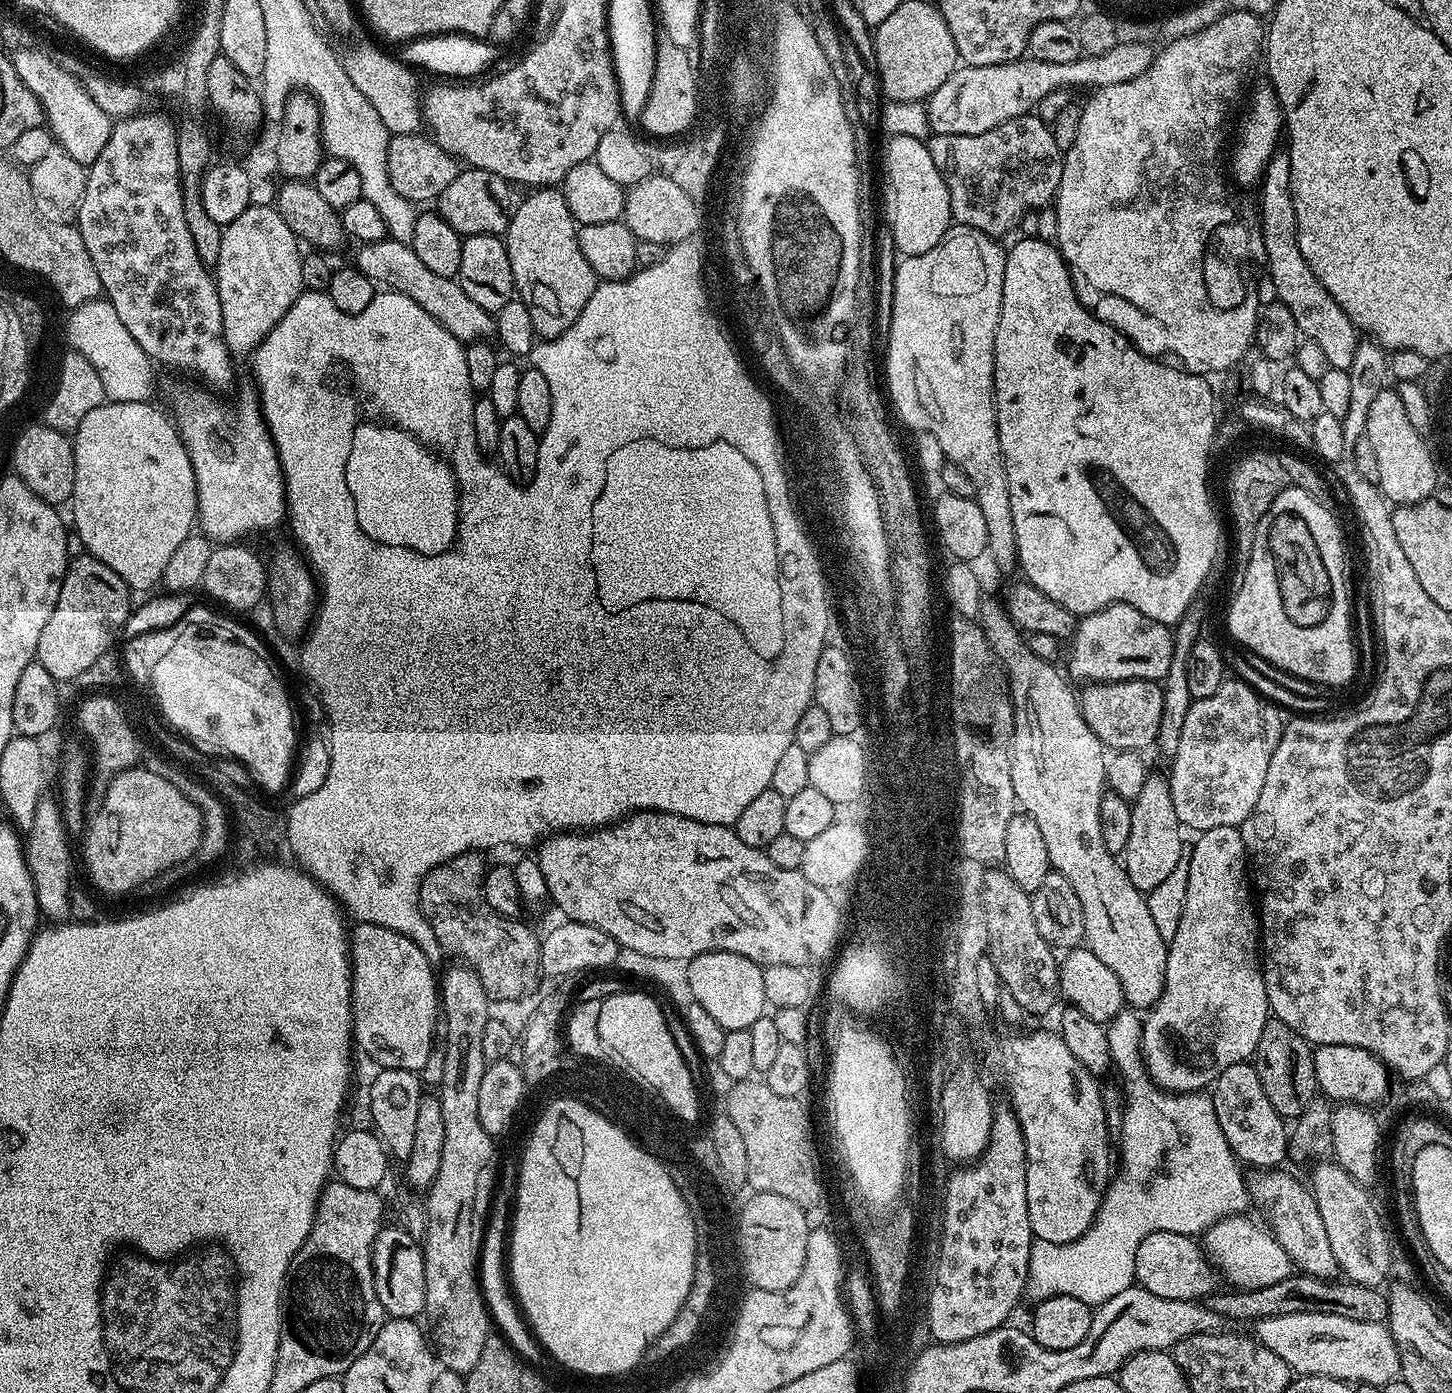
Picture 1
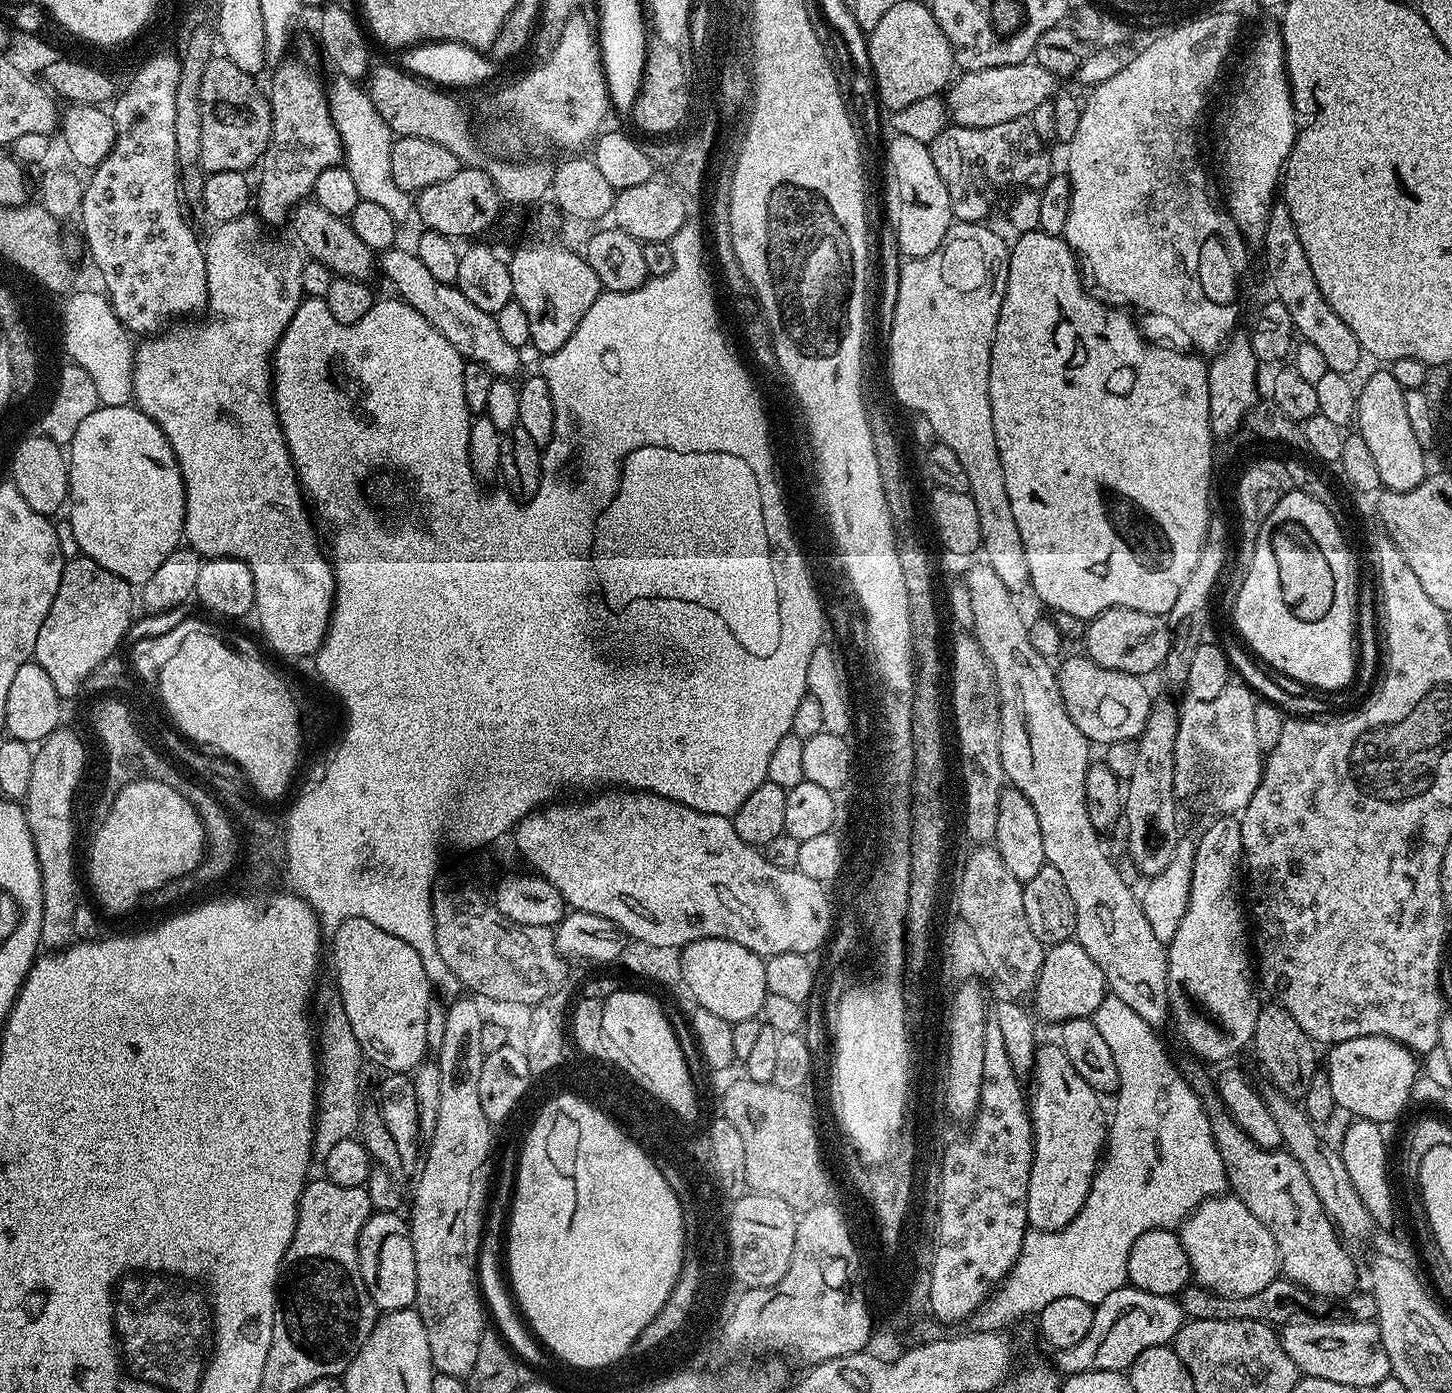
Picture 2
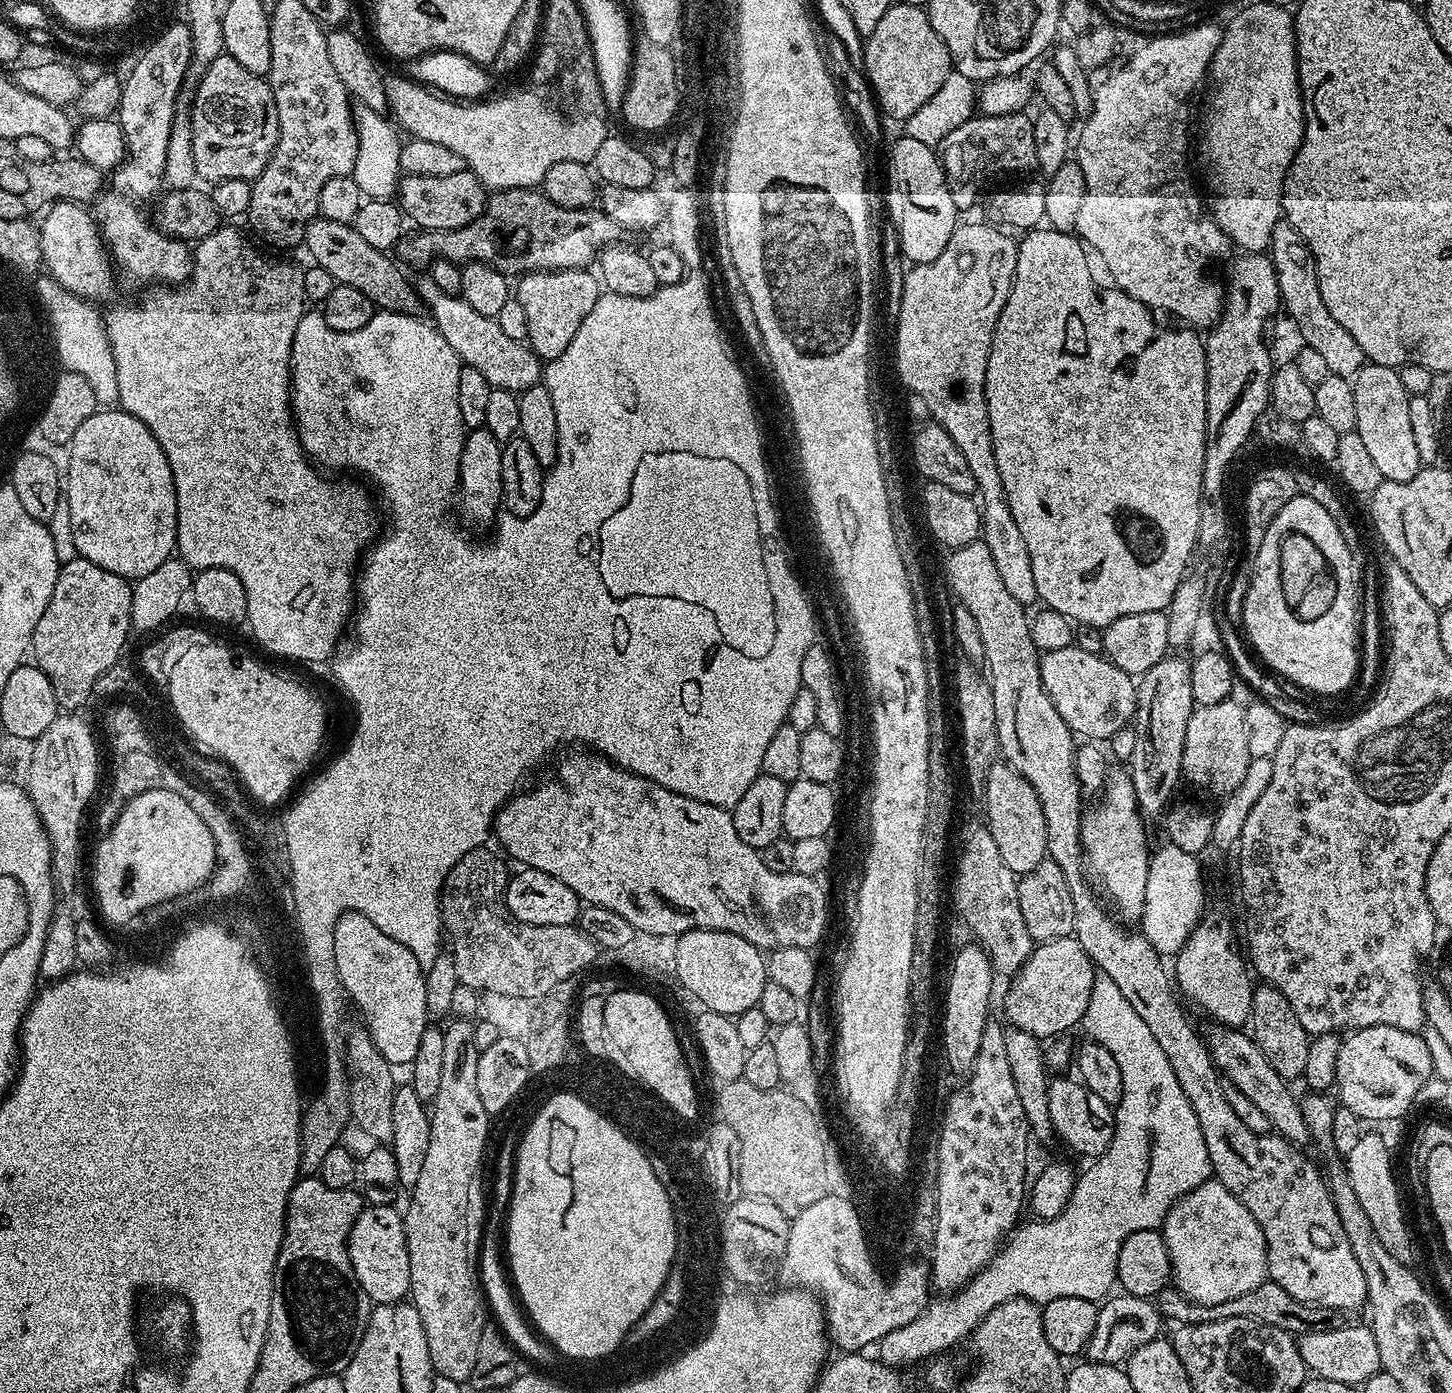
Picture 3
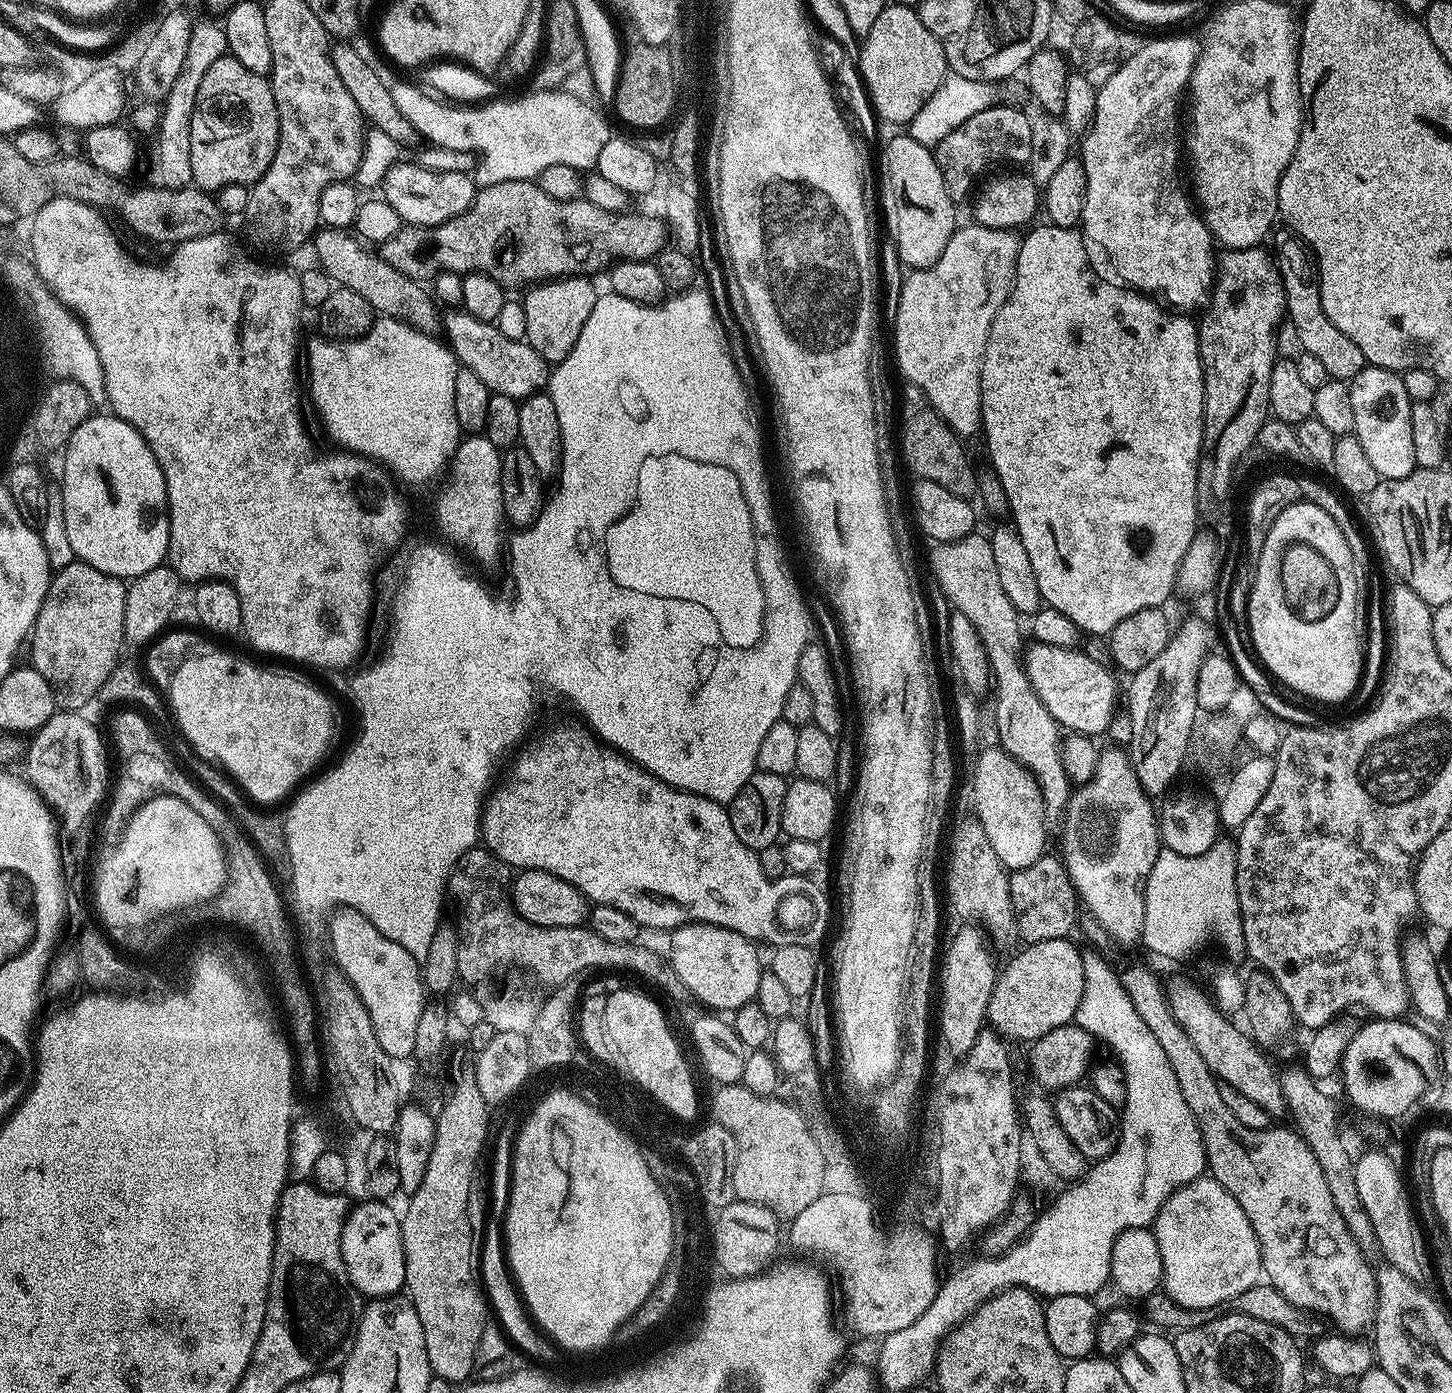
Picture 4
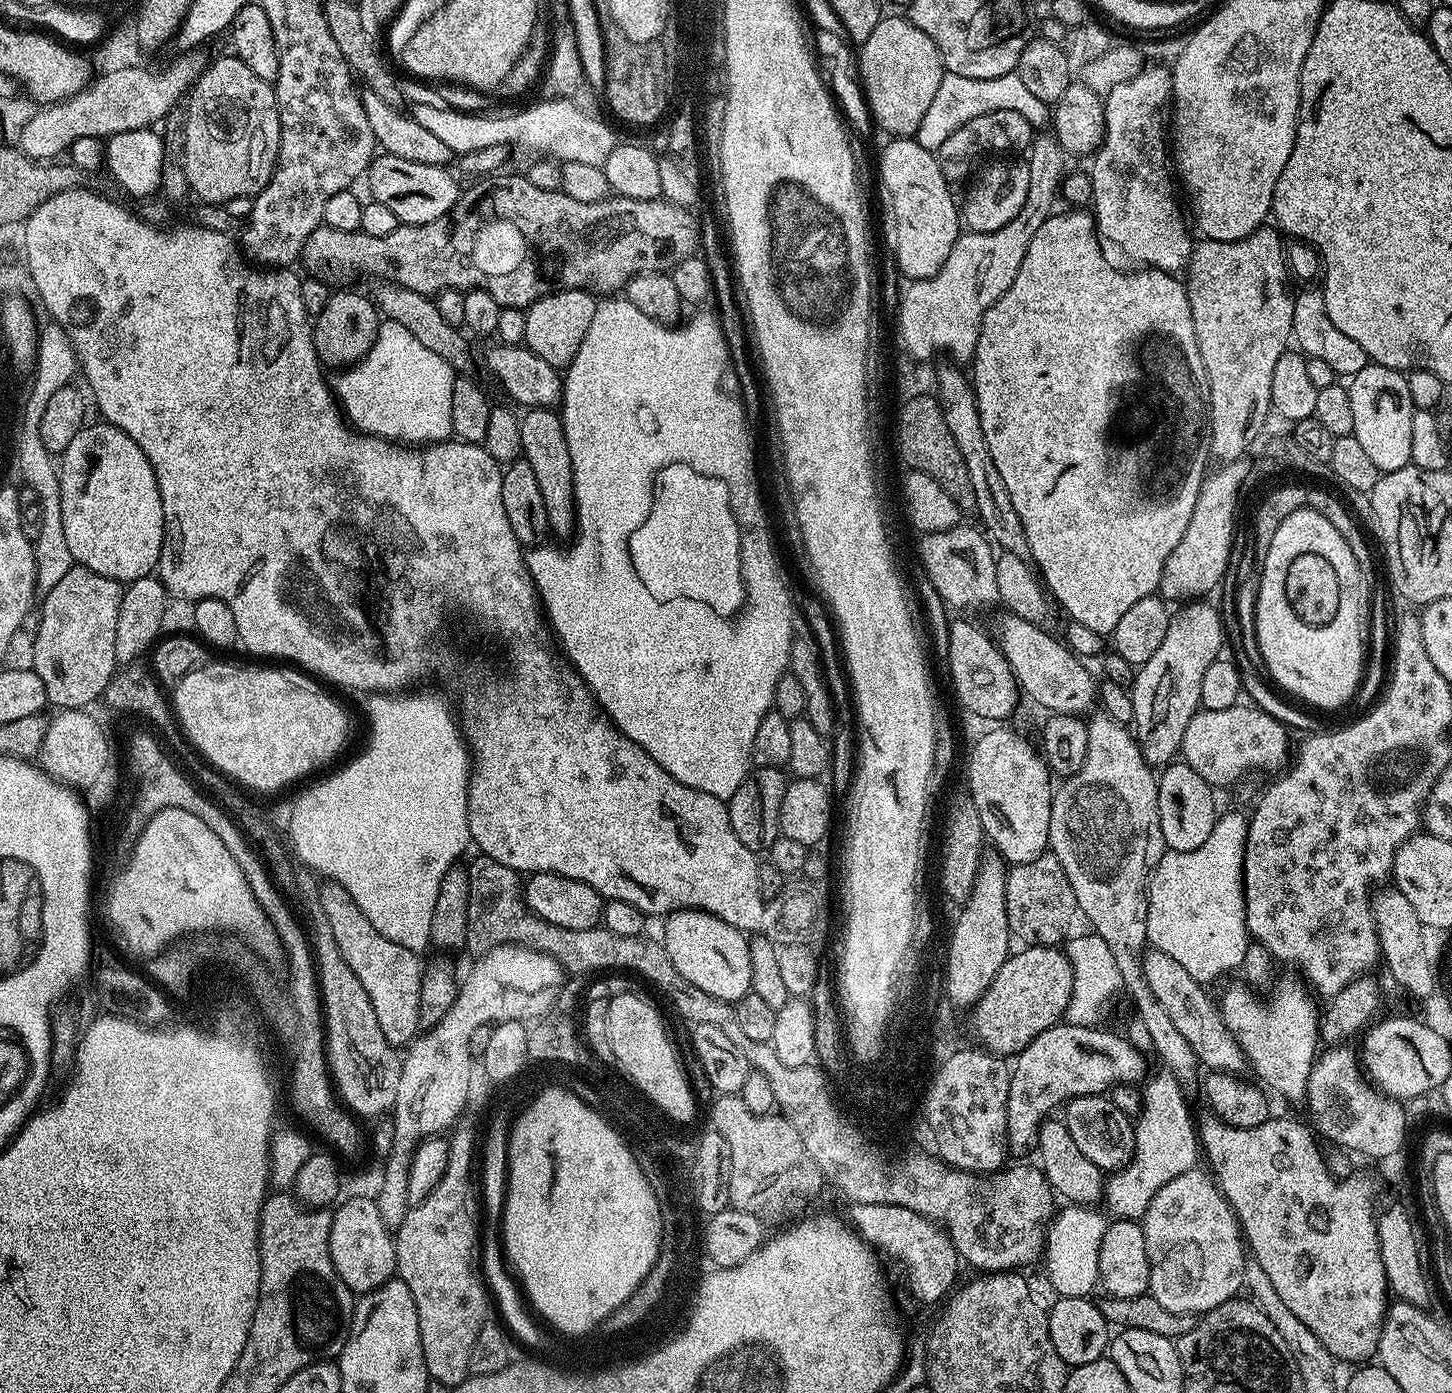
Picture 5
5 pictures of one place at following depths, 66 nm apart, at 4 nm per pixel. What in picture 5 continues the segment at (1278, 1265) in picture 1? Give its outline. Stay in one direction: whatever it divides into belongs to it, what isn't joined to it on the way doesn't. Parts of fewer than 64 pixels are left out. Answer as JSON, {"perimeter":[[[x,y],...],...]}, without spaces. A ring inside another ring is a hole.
{"perimeter":[[[1198,1168],[1192,1169],[1185,1174],[1178,1175],[1177,1178],[1171,1179],[1170,1182],[1162,1186],[1162,1189],[1158,1190],[1158,1193],[1152,1196],[1150,1206],[1144,1212],[1140,1224],[1143,1230],[1143,1237],[1146,1238],[1147,1260],[1150,1262],[1149,1295],[1161,1303],[1166,1310],[1170,1310],[1171,1313],[1194,1313],[1197,1316],[1205,1312],[1211,1312],[1218,1305],[1221,1305],[1222,1302],[1233,1299],[1239,1293],[1237,1292],[1238,1290],[1241,1291],[1243,1287],[1244,1264],[1248,1257],[1243,1233],[1240,1230],[1240,1225],[1228,1200],[1225,1199],[1223,1192],[1220,1191],[1219,1185],[1213,1180],[1213,1177],[1209,1173],[1205,1172],[1204,1174],[1200,1171],[1201,1169]]]}

